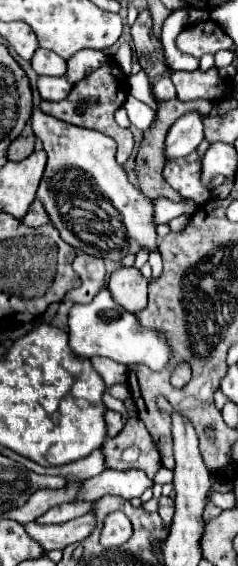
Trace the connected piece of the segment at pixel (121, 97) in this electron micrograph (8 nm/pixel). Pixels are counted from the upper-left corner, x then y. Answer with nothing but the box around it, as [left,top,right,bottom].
[41,60,133,164]

